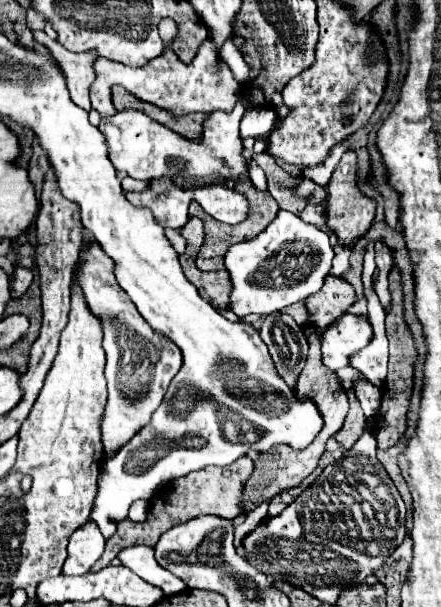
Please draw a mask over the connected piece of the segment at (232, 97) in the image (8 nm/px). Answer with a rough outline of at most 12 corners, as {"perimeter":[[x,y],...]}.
{"perimeter":[[211,38],[191,64],[167,48],[143,68],[97,58],[91,104],[111,86],[177,116],[231,112],[243,92]]}

